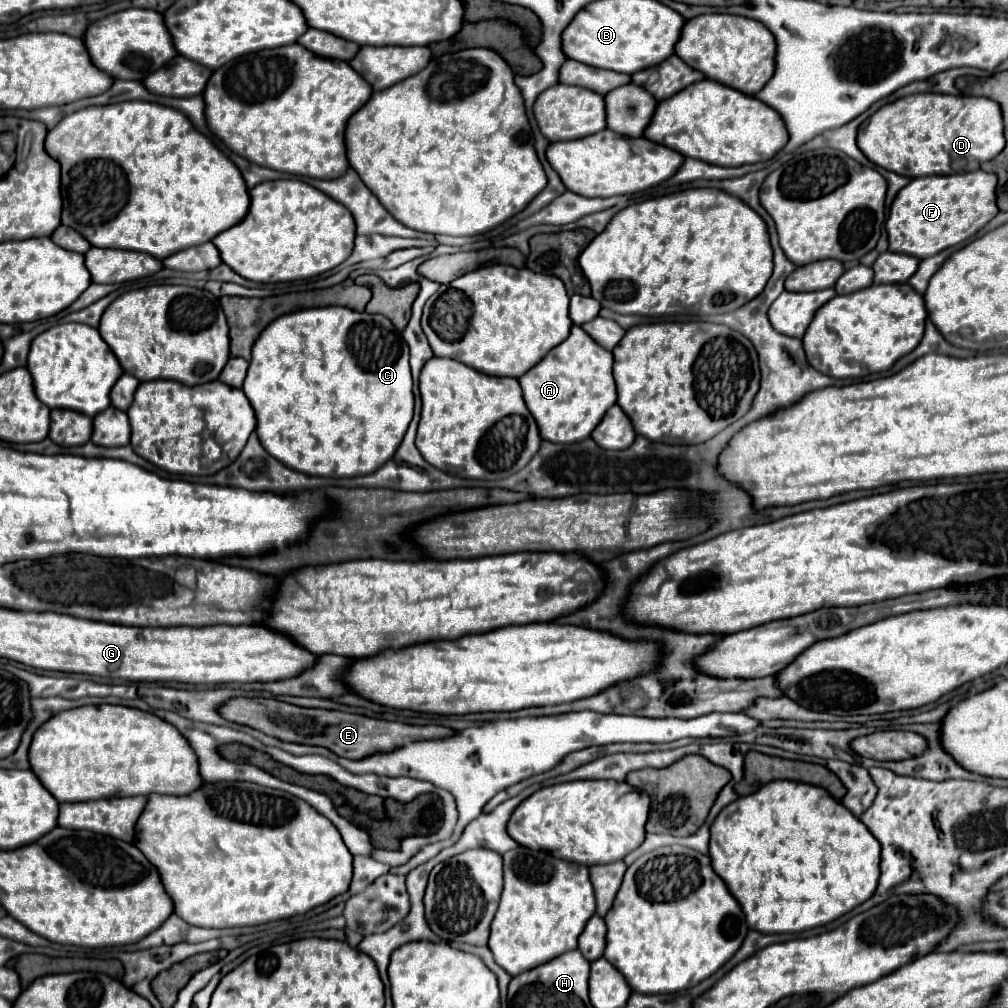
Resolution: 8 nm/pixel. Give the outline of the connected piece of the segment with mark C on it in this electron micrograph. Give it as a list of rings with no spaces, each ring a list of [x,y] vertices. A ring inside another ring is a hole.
[[[343,306],[303,309],[285,314],[277,318],[275,322],[271,322],[253,344],[253,358],[247,370],[247,378],[243,382],[243,392],[255,410],[257,436],[263,442],[263,448],[271,456],[279,458],[279,462],[283,462],[285,466],[303,474],[311,474],[311,476],[345,478],[345,476],[365,476],[365,474],[375,472],[379,466],[383,466],[383,462],[387,462],[395,454],[413,418],[413,382],[411,382],[411,370],[409,370],[409,354],[407,354],[407,344],[403,342],[401,334],[391,324],[391,320],[381,314],[355,312]]]

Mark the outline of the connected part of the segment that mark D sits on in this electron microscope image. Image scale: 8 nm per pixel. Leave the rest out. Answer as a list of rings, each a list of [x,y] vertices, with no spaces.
[[[913,94],[885,104],[859,126],[857,146],[875,164],[901,176],[917,178],[931,174],[957,174],[977,170],[983,162],[993,160],[1003,148],[1003,116],[1001,106],[985,97],[962,94]]]

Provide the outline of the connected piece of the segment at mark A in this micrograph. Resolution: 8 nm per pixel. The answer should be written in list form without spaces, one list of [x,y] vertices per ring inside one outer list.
[[[573,326],[569,338],[555,346],[537,366],[519,378],[527,408],[537,420],[541,438],[559,444],[581,442],[589,438],[603,414],[617,402],[613,380],[613,354],[603,350],[579,326]]]

